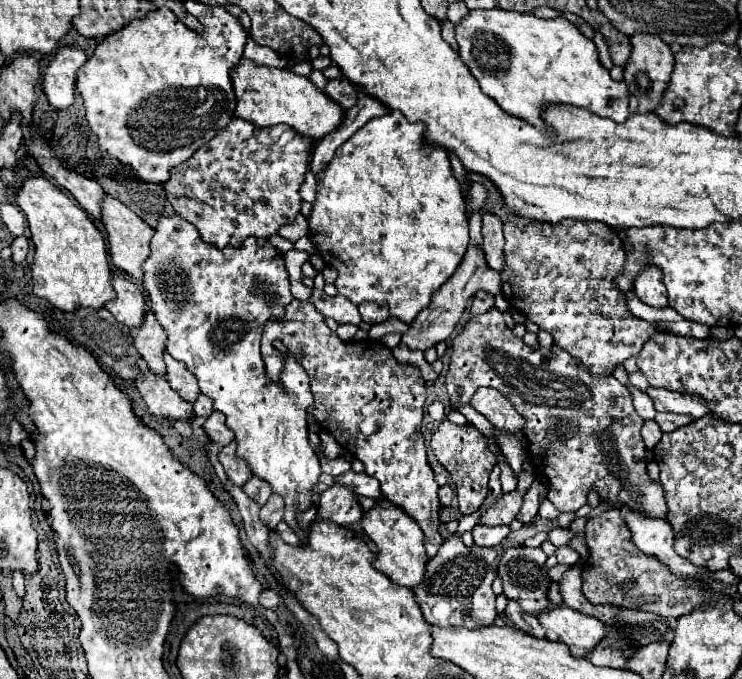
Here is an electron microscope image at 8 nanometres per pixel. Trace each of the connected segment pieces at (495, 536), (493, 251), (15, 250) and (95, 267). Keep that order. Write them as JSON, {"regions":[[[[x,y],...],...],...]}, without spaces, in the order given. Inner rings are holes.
{"regions":[[[[474,526],[476,546],[498,546],[510,534],[508,526]]],[[[482,214],[482,237],[484,254],[492,270],[504,270],[504,236],[502,222],[492,214]]],[[[24,236],[14,238],[14,242],[12,242],[10,248],[12,248],[12,260],[14,260],[16,264],[20,264],[20,262],[26,260],[26,254],[28,254],[28,240],[26,240]]],[[[28,178],[16,190],[16,204],[28,220],[34,242],[34,296],[48,300],[62,312],[74,312],[76,306],[102,308],[104,302],[116,298],[110,284],[112,272],[106,242],[88,214],[72,198],[46,178]]]]}

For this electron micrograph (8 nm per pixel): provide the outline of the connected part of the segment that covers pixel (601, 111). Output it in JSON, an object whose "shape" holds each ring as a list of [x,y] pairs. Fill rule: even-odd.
{"shape":[[[502,8],[470,10],[468,16],[456,24],[456,42],[458,42],[458,54],[462,62],[478,80],[482,92],[494,98],[504,112],[514,114],[534,126],[540,126],[544,132],[548,132],[548,126],[542,124],[538,112],[544,100],[556,104],[580,106],[596,116],[610,118],[614,122],[626,120],[628,96],[630,96],[628,86],[624,82],[616,82],[610,78],[608,70],[598,62],[596,46],[592,44],[592,40],[582,36],[566,18],[544,20],[544,18],[536,18],[534,14],[508,12]]]}

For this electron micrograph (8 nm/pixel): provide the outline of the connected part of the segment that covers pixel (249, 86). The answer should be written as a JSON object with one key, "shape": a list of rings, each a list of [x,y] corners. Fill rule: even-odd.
{"shape":[[[240,58],[230,70],[230,78],[236,94],[236,116],[250,120],[254,126],[266,128],[272,124],[286,124],[298,134],[318,142],[324,134],[336,130],[340,118],[344,118],[344,110],[340,110],[336,102],[328,102],[320,88],[316,88],[306,76],[298,76],[286,68],[258,66],[248,58]]]}

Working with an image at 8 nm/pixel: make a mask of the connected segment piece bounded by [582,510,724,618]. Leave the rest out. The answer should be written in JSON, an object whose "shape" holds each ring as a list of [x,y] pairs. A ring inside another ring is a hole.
{"shape":[[[606,510],[600,516],[592,518],[586,524],[586,544],[590,550],[590,558],[584,562],[584,582],[582,594],[592,604],[612,604],[618,608],[652,612],[658,616],[684,616],[690,614],[692,608],[702,606],[712,598],[724,598],[720,594],[700,594],[696,586],[688,586],[674,574],[668,574],[656,558],[648,558],[648,554],[636,550],[632,542],[632,534],[622,518],[620,510]]]}

